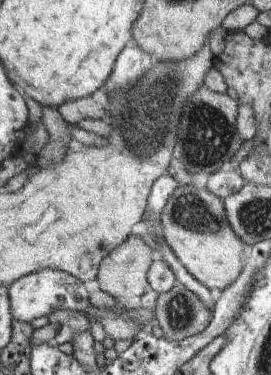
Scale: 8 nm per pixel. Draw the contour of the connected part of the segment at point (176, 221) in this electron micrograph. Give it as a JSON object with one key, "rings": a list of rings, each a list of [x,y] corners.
{"rings":[[[187,184],[178,187],[168,199],[163,213],[161,214],[161,224],[163,235],[167,244],[172,248],[175,256],[181,264],[208,289],[218,288],[220,291],[226,290],[234,284],[235,280],[242,274],[244,260],[242,252],[246,248],[246,243],[242,237],[234,230],[228,220],[225,202],[206,187],[198,188],[195,185]]]}

